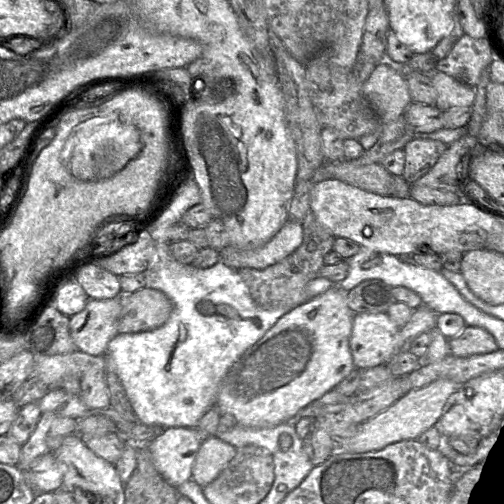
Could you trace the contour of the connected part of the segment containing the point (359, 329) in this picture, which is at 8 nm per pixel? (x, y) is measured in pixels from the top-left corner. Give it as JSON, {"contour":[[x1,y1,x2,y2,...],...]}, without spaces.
{"contour":[[387,313,354,314,349,346,355,368,387,365,393,357,399,329]]}

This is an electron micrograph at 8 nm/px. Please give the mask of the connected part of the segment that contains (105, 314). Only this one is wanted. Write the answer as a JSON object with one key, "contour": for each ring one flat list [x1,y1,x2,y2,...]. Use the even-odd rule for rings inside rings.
{"contour":[[120,298,89,299,85,308,69,318,70,335,77,350,100,357,110,340,118,334]]}

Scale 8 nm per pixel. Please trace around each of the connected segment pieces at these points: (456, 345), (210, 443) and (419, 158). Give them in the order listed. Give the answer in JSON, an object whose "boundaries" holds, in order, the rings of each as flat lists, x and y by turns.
{"boundaries":[[[466,325,456,337,450,339,449,349,456,357,469,357,494,352,499,347,490,332,480,327]],[[216,436,205,438,192,466,192,478,202,488,210,484,234,458,236,448]],[[413,138,403,147,405,161,401,177,409,184,425,175,446,150,447,144,438,140]]]}

